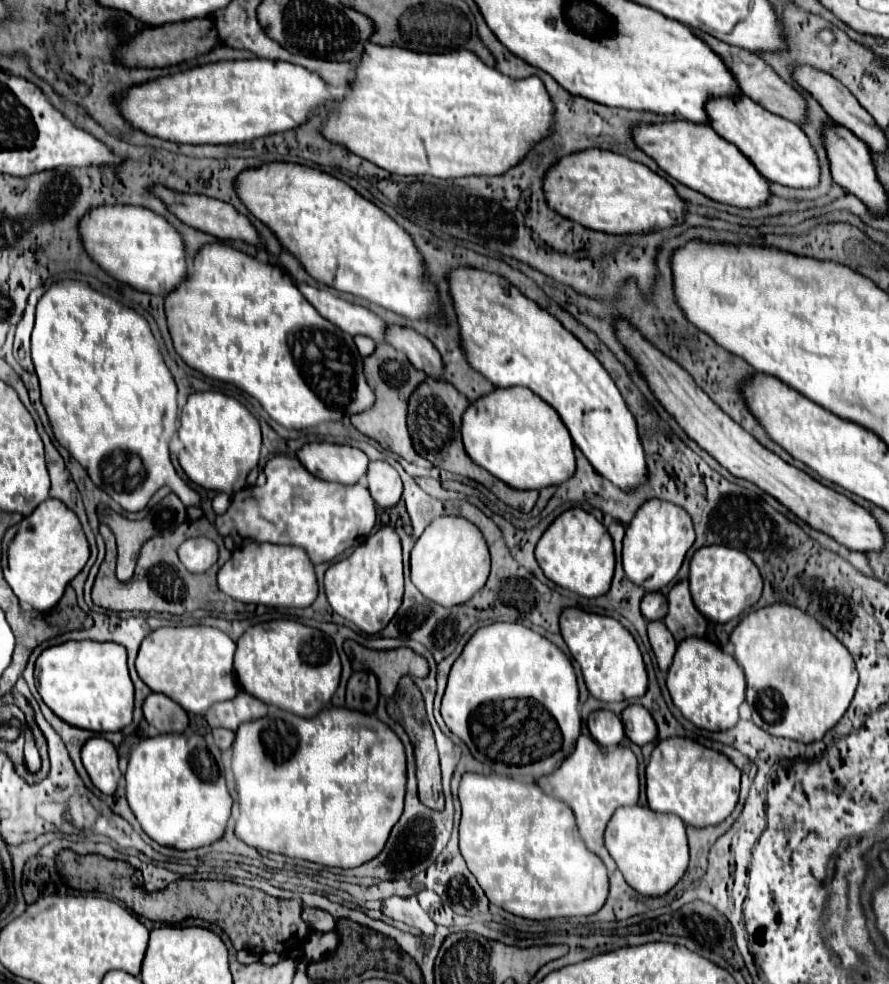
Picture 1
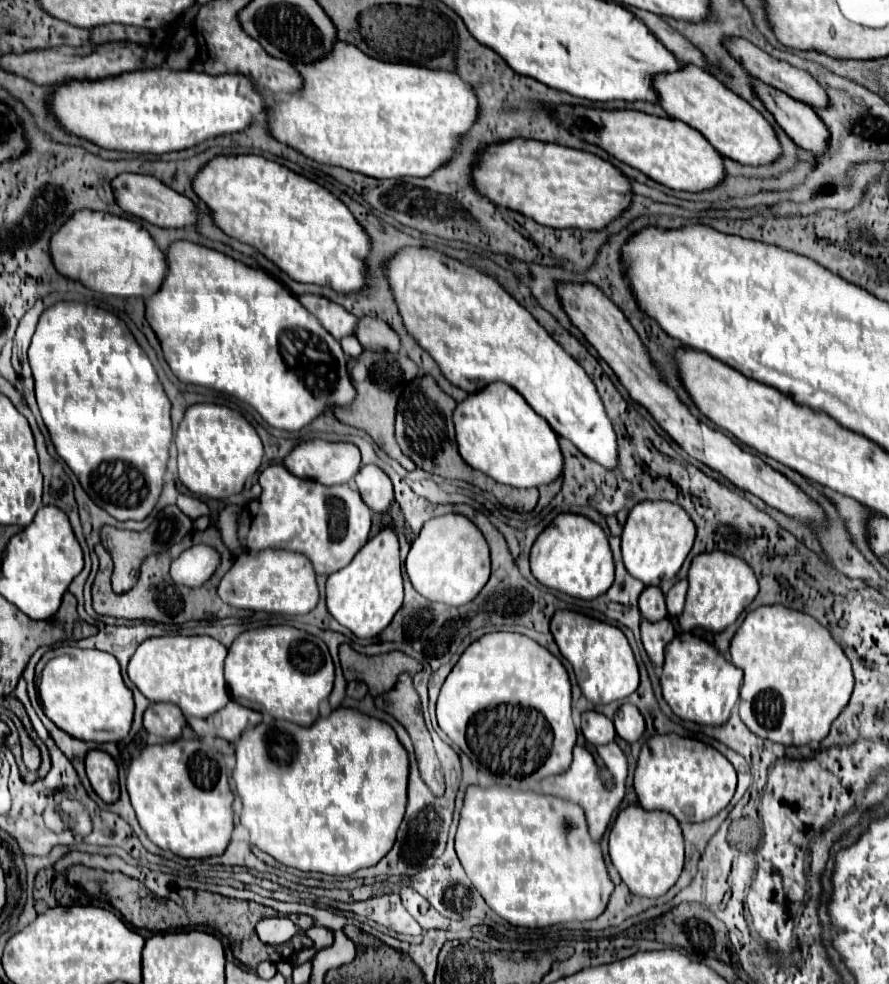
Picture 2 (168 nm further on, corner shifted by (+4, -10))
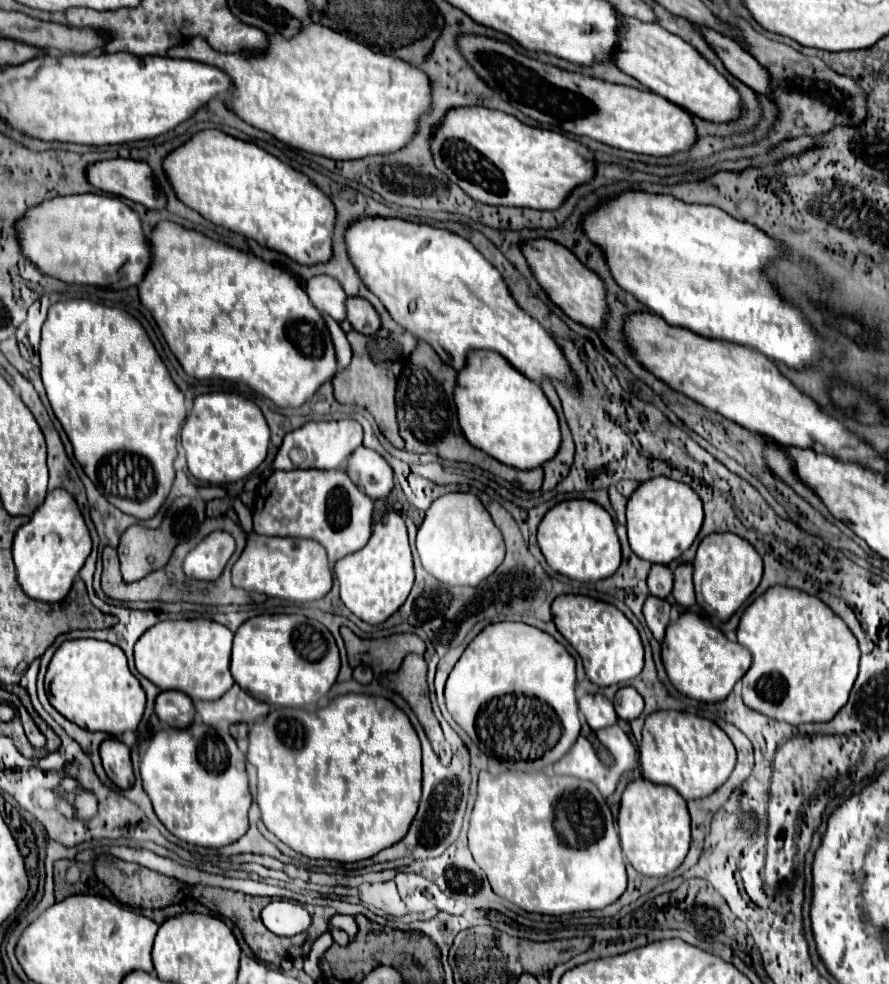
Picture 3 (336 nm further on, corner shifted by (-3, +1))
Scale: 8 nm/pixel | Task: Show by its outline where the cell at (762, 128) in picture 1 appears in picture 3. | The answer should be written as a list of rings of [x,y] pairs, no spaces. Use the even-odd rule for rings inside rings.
[[[630,18],[622,20],[620,38],[622,40],[614,54],[614,64],[652,92],[708,122],[722,124],[742,118],[746,104],[740,92],[694,46],[684,42],[680,36],[670,34],[658,24],[644,24]]]

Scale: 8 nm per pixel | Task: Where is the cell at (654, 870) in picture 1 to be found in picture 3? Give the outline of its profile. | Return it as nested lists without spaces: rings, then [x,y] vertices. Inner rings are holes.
[[[644,778],[630,782],[622,794],[617,825],[622,851],[634,870],[642,876],[668,876],[684,862],[688,854],[690,814],[686,800],[682,800],[674,788],[648,784]]]

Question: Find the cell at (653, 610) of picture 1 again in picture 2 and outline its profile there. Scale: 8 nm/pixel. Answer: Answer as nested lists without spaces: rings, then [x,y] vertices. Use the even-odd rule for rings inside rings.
[[[659,587],[643,589],[643,593],[639,597],[639,609],[641,609],[641,615],[649,621],[659,621],[659,619],[667,617],[663,591]]]

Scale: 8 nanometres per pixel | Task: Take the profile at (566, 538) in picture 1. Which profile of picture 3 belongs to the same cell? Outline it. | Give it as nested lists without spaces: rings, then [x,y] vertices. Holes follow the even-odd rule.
[[[566,500],[548,510],[538,526],[538,546],[548,566],[572,580],[598,582],[620,566],[620,542],[610,514],[590,500]]]

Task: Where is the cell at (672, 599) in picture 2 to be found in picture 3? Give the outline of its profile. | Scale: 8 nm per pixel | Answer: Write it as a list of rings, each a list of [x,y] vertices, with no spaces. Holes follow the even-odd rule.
[[[680,564],[674,570],[674,600],[680,606],[692,606],[694,604],[694,586],[692,586],[692,564]]]

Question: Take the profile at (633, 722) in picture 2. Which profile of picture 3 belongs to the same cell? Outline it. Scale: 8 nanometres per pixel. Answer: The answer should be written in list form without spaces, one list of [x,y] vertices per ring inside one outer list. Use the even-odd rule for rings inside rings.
[[[620,688],[616,698],[614,698],[614,708],[616,708],[616,714],[626,720],[626,722],[632,722],[636,720],[642,710],[644,710],[644,700],[642,696],[638,696],[638,692],[634,688]]]

